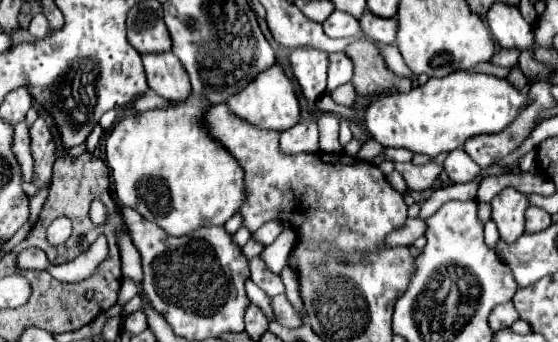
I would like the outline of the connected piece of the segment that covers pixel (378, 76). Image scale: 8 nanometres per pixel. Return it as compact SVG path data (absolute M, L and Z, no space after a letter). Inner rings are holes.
M358 40L344 48L344 54L354 64L352 84L358 96L378 96L388 90L410 92L412 84L408 78L394 78L386 72L378 50L368 40Z

